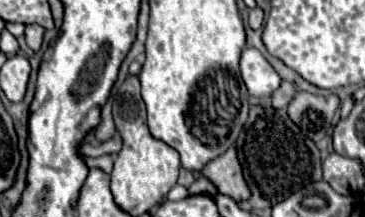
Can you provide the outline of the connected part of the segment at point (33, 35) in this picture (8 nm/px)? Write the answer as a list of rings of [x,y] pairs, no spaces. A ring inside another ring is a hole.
[[[30,24],[30,26],[26,26],[26,32],[24,32],[24,36],[26,36],[26,42],[28,42],[28,46],[36,52],[36,50],[40,50],[40,46],[42,46],[42,38],[44,38],[44,28],[42,26],[38,26],[38,24]]]

